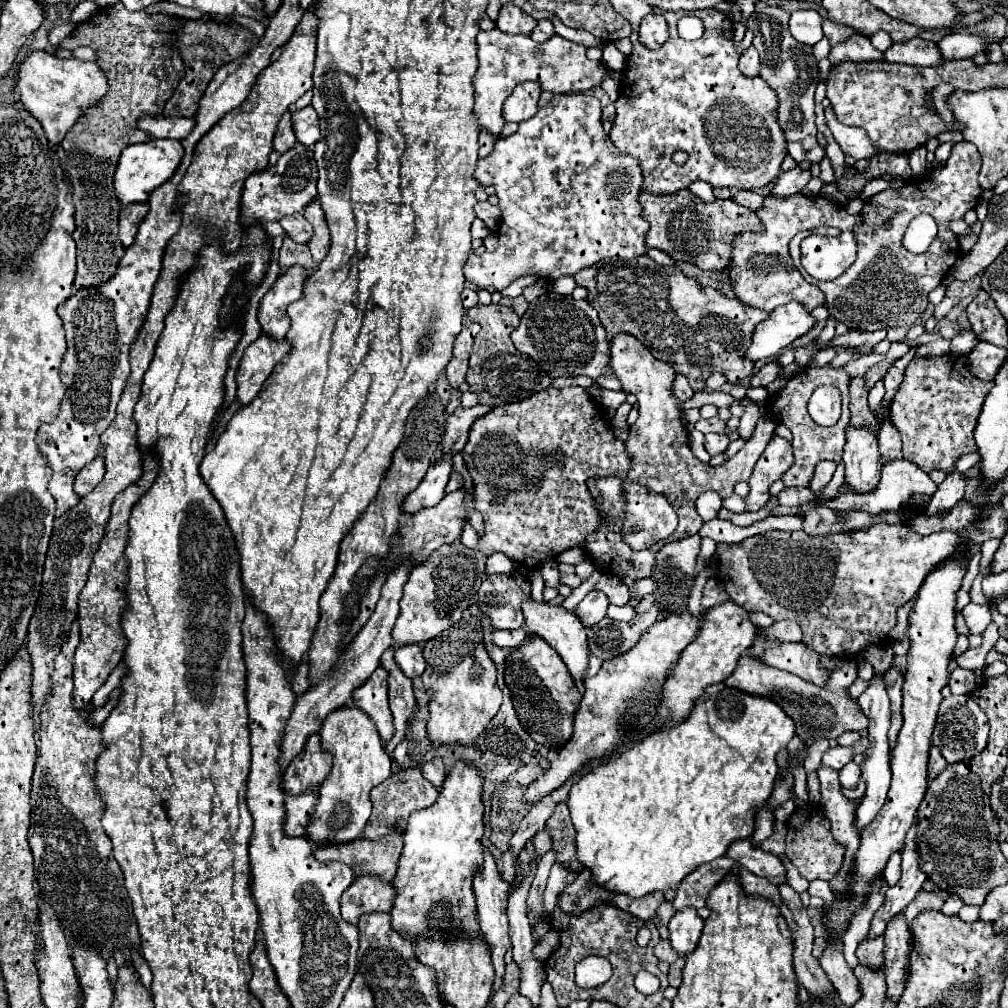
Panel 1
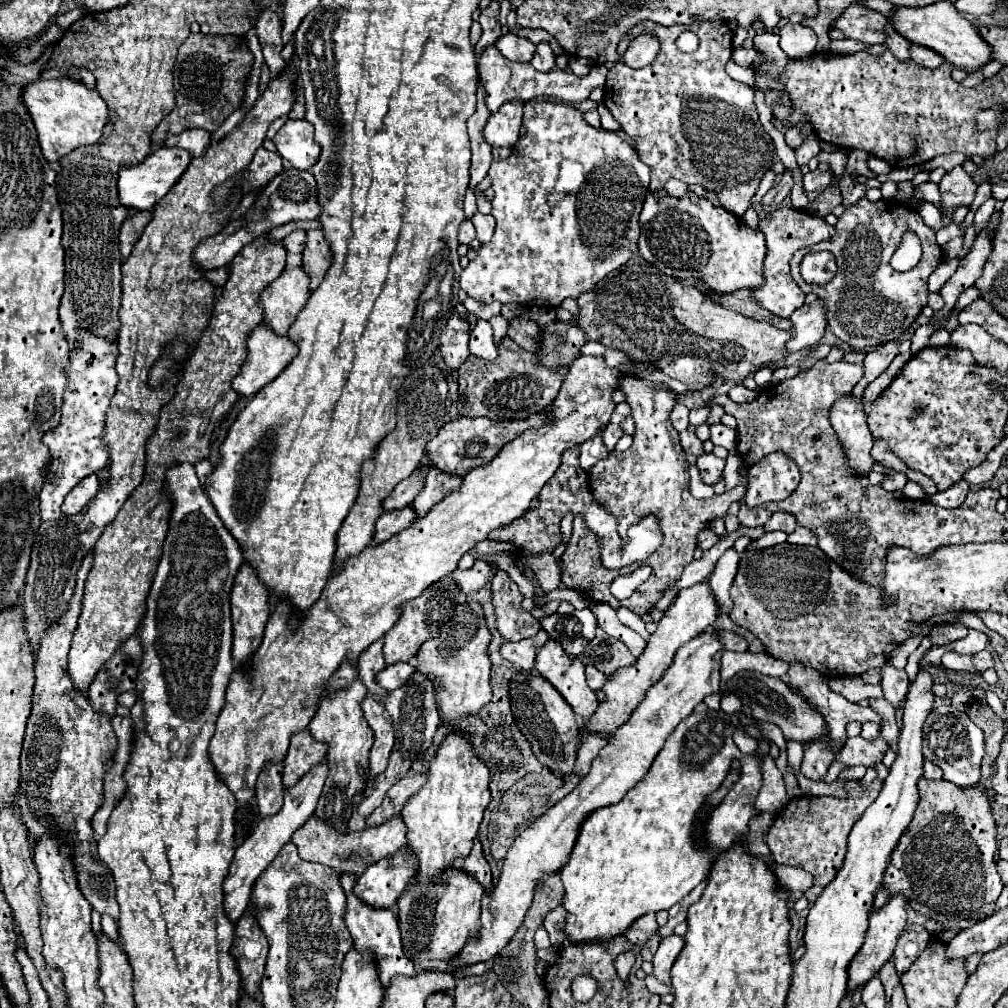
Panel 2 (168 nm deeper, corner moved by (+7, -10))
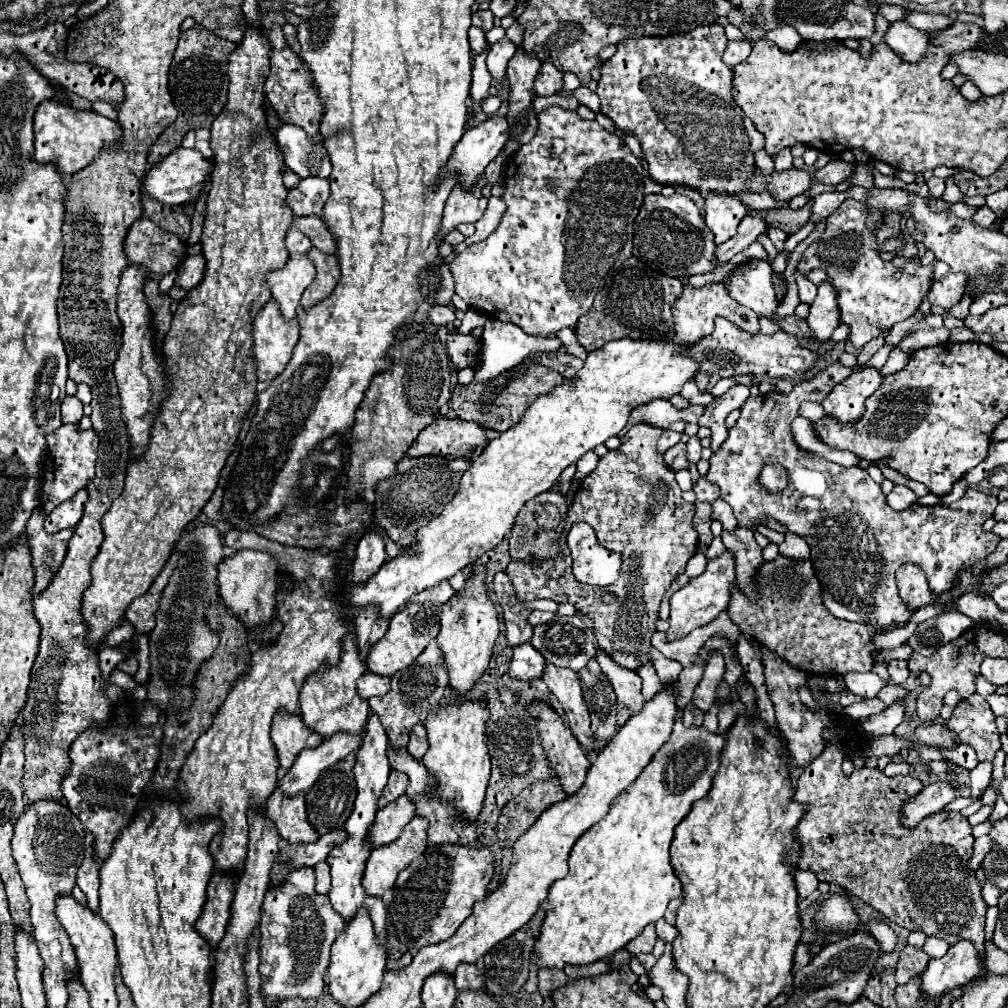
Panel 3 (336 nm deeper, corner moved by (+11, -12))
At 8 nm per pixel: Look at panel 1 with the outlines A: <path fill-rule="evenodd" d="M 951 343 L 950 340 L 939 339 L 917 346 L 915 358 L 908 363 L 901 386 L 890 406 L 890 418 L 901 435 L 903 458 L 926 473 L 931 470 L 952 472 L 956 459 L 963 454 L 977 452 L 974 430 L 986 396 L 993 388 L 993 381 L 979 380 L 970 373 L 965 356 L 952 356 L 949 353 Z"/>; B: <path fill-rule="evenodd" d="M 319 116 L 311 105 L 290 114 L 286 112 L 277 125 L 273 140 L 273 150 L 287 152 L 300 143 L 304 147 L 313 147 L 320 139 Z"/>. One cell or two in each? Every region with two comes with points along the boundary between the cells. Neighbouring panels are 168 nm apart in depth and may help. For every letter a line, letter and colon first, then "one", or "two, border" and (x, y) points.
A: two, border (949, 353), (931, 357), (915, 357)
B: two, border (292, 114), (291, 123), (297, 142)

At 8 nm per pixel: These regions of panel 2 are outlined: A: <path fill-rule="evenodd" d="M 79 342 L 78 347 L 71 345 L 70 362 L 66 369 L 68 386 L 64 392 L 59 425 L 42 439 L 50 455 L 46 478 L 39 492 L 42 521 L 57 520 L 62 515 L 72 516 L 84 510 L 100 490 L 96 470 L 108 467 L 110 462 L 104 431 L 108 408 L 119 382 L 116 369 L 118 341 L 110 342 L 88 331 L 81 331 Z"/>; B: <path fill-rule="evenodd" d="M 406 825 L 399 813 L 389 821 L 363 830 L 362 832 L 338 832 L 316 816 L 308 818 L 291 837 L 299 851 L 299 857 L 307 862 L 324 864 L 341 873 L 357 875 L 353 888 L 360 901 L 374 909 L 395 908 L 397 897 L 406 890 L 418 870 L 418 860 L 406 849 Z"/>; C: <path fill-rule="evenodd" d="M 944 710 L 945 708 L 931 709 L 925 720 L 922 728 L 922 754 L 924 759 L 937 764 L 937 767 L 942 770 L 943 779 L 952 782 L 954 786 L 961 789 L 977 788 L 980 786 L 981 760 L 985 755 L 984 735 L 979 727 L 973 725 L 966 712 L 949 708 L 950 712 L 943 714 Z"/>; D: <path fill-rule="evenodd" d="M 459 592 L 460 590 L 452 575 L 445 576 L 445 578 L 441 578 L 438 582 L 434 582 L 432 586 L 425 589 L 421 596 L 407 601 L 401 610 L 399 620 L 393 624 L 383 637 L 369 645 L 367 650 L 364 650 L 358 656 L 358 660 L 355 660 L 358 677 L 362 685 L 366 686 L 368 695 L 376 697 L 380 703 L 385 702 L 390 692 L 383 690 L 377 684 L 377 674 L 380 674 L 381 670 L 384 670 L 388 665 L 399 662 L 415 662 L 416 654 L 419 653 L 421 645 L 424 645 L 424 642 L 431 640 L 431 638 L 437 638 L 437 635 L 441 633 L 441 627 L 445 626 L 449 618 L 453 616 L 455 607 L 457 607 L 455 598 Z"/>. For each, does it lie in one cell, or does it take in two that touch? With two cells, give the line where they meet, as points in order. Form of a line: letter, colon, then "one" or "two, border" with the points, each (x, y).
A: two, border (95, 473), (90, 473), (86, 476), (64, 498), (60, 505), (62, 514)
B: two, border (405, 846), (403, 845), (390, 856), (374, 861), (359, 876)
C: one
D: two, border (383, 637), (382, 653), (384, 662), (387, 665)

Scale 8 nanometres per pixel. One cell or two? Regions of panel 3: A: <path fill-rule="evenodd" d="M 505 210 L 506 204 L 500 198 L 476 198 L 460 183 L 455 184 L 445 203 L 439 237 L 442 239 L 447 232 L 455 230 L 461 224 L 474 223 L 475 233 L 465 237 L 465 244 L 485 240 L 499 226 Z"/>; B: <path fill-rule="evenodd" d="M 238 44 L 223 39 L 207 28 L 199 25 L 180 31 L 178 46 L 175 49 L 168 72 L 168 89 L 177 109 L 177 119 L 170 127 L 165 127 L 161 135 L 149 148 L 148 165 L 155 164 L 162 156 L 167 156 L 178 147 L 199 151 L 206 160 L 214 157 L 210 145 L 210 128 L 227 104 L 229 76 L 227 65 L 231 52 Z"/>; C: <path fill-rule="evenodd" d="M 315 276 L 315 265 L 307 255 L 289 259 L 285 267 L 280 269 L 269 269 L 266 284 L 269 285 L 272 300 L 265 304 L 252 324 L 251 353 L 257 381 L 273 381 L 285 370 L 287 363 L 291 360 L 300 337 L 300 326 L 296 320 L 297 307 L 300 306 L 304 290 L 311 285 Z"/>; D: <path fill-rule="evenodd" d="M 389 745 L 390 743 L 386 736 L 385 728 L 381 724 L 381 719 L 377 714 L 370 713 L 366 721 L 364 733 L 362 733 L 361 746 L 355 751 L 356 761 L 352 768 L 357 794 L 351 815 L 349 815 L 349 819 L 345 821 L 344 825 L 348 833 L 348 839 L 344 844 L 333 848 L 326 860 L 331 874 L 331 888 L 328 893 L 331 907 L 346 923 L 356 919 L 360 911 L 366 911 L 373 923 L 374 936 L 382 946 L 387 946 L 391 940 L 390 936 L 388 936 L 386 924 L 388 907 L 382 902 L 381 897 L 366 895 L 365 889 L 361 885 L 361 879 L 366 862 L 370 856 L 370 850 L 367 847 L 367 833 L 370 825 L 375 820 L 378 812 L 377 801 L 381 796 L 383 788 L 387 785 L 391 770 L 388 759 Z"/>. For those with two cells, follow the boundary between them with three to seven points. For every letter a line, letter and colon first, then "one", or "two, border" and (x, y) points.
A: two, border (488, 200), (480, 218), (474, 223)
B: two, border (209, 129), (198, 128), (189, 130), (181, 138), (180, 146)
C: two, border (272, 298), (277, 305), (277, 310), (284, 319), (295, 319)
D: one

